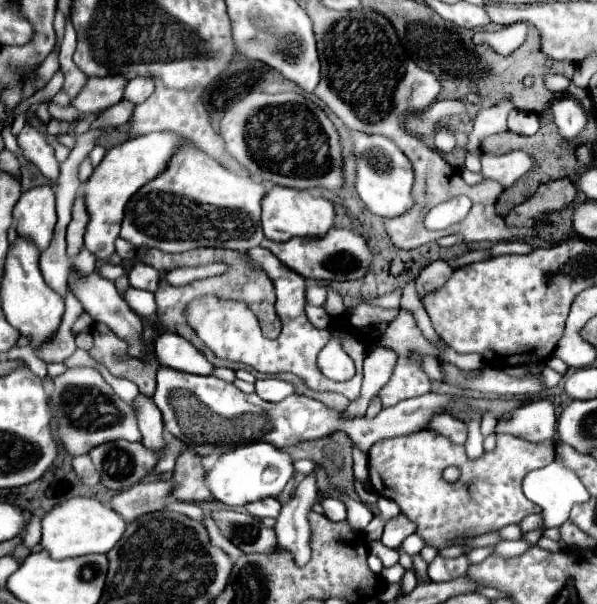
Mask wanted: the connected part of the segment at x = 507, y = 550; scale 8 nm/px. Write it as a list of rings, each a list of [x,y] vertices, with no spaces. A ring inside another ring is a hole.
[[[518,539],[518,541],[502,541],[498,545],[494,545],[494,555],[502,555],[502,557],[516,557],[526,553],[532,547],[532,543],[528,543],[526,539]]]

